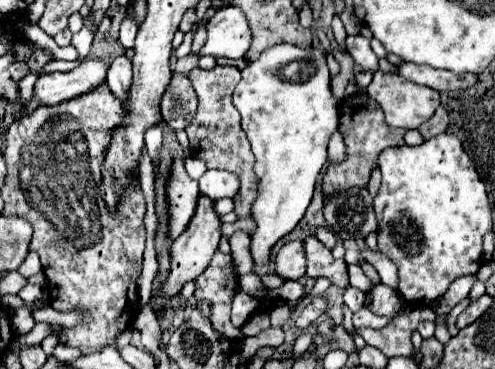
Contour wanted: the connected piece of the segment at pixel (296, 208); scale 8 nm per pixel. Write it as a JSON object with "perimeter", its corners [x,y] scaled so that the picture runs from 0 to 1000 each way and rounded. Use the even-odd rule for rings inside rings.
{"perimeter":[[[566,117],[493,182],[489,220],[473,247],[473,285],[489,312],[489,350],[517,420],[521,539],[509,561],[517,631],[505,642],[517,713],[537,713],[549,664],[614,588],[638,474],[659,442],[663,382],[687,333],[687,279],[667,236],[659,144],[638,127],[610,133]],[[562,203],[574,203],[574,214]]]}

